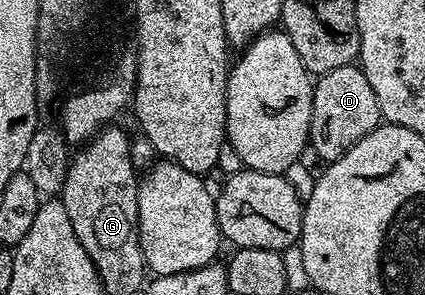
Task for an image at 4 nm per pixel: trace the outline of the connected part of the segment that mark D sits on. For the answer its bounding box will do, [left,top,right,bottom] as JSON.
[309,64,381,162]

